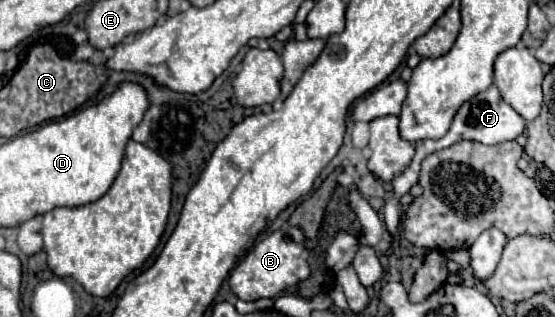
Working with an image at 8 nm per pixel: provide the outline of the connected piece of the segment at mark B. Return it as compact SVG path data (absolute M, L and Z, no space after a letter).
M297 226L279 228L259 242L245 254L245 258L233 268L229 276L229 286L235 296L241 300L259 300L259 298L275 298L289 286L305 280L310 275L308 257L310 251L305 247L305 234Z

